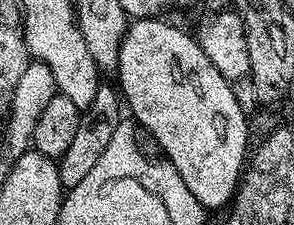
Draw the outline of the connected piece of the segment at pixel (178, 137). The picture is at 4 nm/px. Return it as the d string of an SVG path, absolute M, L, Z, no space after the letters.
M163 17L137 19L128 26L119 50L117 87L136 124L159 142L160 149L167 154L164 155L166 162L173 164L181 181L189 185L189 193L193 193L205 209L223 209L235 196L249 158L247 115L231 88L234 86L217 73L213 61L205 57L205 49L201 49L198 38L165 20Z

